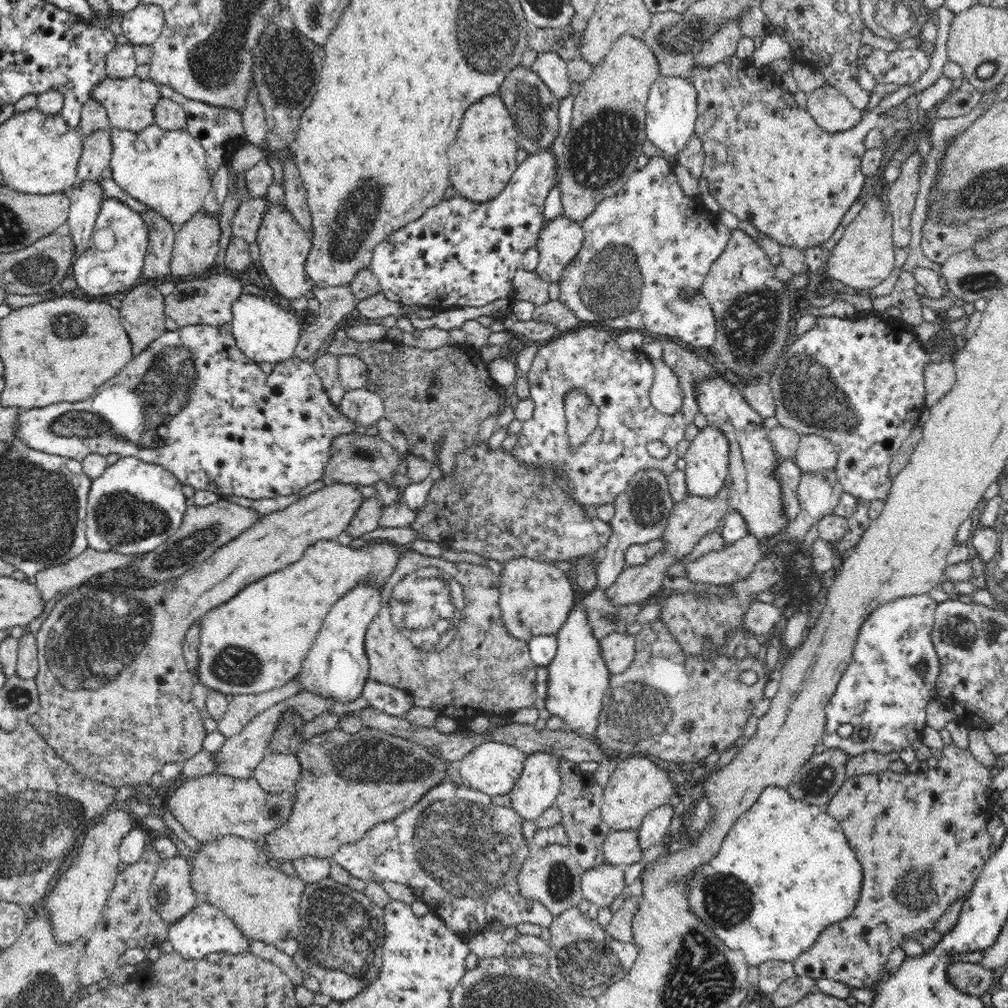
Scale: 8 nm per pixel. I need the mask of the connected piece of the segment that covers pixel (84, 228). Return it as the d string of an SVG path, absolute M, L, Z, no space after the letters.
M87 180L78 182L74 190L70 190L69 217L67 223L70 237L74 243L74 257L78 260L81 254L91 245L92 229L96 216L100 212L100 202L104 199L96 181Z

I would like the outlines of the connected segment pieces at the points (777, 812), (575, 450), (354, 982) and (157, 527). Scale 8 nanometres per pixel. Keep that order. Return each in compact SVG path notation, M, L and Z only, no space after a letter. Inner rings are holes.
M764 788L756 804L743 814L724 838L716 860L686 874L688 904L727 948L744 954L748 966L759 968L767 961L793 963L816 943L824 928L852 914L863 882L862 865L826 807L796 800L785 788Z
M583 327L573 332L564 332L556 338L545 342L539 346L538 351L532 361L529 371L526 373L528 381L529 397L534 403L532 418L522 421L521 430L517 434L516 444L513 446L512 454L519 464L531 470L541 470L543 474L551 472L555 482L568 480L569 484L565 491L569 498L581 507L600 507L606 504L614 504L620 494L628 491L628 486L632 478L638 472L650 472L658 470L666 477L676 470L678 455L676 446L684 439L685 429L694 422L695 414L698 414L698 403L695 399L694 380L702 380L710 376L710 372L715 370L706 360L688 350L680 347L673 341L664 342L662 361L668 365L674 375L678 377L678 385L682 392L682 406L676 414L662 414L654 408L649 397L649 390L654 382L654 363L642 350L625 351L618 347L618 343L611 337L611 331L607 328ZM579 388L583 390L591 401L599 408L599 419L592 434L586 438L580 446L571 446L571 441L567 434L567 419L564 412L564 394ZM658 440L664 443L670 453L664 459L652 457L646 445L650 441Z
M331 877L307 884L300 901L298 950L292 961L304 976L313 976L320 983L320 993L330 996L334 1002L348 1002L364 988L368 988L380 974L383 964L385 936L385 910L373 903L363 892L358 892Z
M122 457L108 466L102 474L102 476L92 480L91 488L89 491L88 501L87 501L87 518L85 520L85 526L87 526L87 543L93 548L97 549L100 552L104 551L114 551L122 554L137 554L137 553L149 553L154 549L158 548L164 541L172 537L177 531L179 531L180 526L182 525L185 510L187 509L187 499L186 496L182 493L182 484L174 477L166 468L159 466L158 464L149 464L139 460L135 457Z

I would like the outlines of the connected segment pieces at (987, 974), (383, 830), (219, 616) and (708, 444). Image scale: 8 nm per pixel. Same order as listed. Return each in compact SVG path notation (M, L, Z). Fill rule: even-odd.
M958 962L948 968L948 979L954 987L970 995L981 998L994 988L995 970L986 969L981 964Z
M446 778L393 822L374 825L354 844L342 845L332 854L333 860L350 874L364 881L390 881L408 885L459 936L472 937L498 923L502 928L529 922L550 928L553 914L539 900L528 900L519 892L517 876L529 857L529 847L521 832L523 818L512 807L495 805L485 792Z
M320 540L304 550L300 560L244 586L236 597L208 611L198 621L201 631L196 682L228 697L260 694L284 686L301 671L332 604L362 578L383 586L394 572L400 552L398 545L388 541L352 549Z
M708 425L699 430L698 434L690 443L688 452L685 455L686 470L685 480L687 492L691 496L712 500L718 496L718 492L727 486L729 476L729 448L726 435L718 428Z

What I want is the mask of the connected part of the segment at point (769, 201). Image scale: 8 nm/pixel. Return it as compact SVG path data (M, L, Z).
M944 5L938 8L934 14L937 14L939 25L934 40L935 50L932 58L930 58L927 71L913 84L899 85L895 92L888 93L868 116L862 118L857 126L845 132L830 133L818 127L816 122L811 118L809 112L806 109L803 110L800 108L798 103L796 103L794 95L790 95L790 93L782 89L781 77L773 74L769 68L755 67L750 60L740 60L736 54L726 57L725 60L714 65L694 66L694 68L690 70L687 79L692 83L692 87L696 89L697 120L695 123L695 135L700 137L702 148L704 149L705 161L703 166L703 177L708 181L709 194L714 196L721 209L732 212L740 221L747 220L752 226L758 229L760 233L764 233L764 235L776 240L776 242L784 246L807 250L826 243L830 236L832 236L834 230L838 228L838 224L840 224L840 220L842 220L844 214L848 212L848 208L852 207L852 204L861 197L865 175L860 171L860 158L862 158L864 152L867 151L864 147L864 137L866 137L870 130L878 126L878 119L883 114L882 112L890 110L892 106L896 106L896 104L900 104L900 102L905 102L908 97L918 94L920 91L928 88L928 86L932 86L941 75L942 69L948 61L948 52L946 51L948 30L954 19L954 14Z

